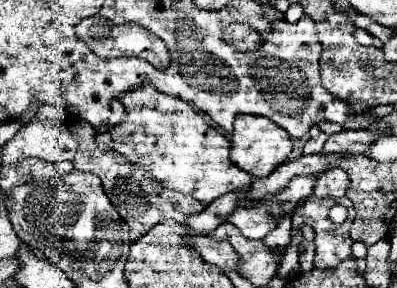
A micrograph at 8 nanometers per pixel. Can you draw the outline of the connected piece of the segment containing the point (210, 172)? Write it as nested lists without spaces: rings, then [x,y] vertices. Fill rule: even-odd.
[[[144,82],[140,88],[124,93],[120,102],[126,108],[124,120],[110,132],[98,134],[98,142],[104,142],[108,148],[128,156],[130,162],[146,168],[148,174],[160,180],[162,186],[190,194],[202,204],[210,204],[218,196],[232,190],[244,196],[250,188],[252,176],[242,172],[230,160],[228,136],[210,126],[202,112],[194,112],[176,96],[158,92],[152,82]],[[172,118],[180,118],[180,124],[174,126]]]

